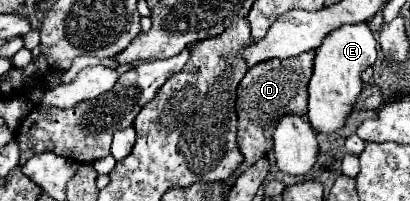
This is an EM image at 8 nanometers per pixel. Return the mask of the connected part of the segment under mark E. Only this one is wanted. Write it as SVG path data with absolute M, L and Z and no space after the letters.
M366 22L362 26L340 26L324 38L322 46L316 50L314 74L308 84L308 118L316 132L330 136L346 126L356 98L362 92L362 72L376 62L376 46L378 44Z

